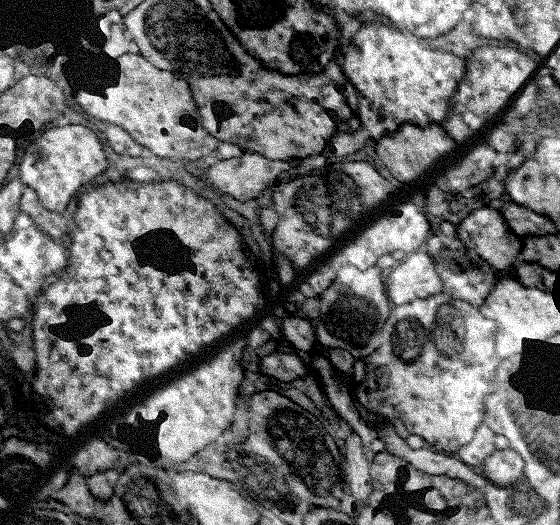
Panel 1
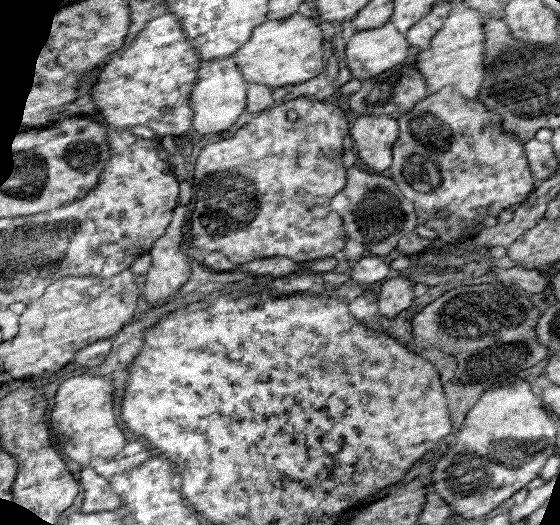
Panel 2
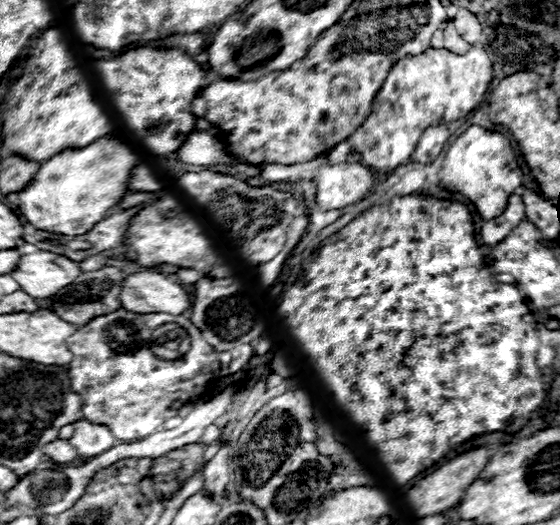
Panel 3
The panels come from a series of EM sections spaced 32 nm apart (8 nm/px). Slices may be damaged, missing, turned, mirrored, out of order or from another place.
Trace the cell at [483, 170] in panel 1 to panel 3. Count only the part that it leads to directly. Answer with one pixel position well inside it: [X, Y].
[67, 192]

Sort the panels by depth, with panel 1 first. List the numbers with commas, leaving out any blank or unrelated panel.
1, 2, 3

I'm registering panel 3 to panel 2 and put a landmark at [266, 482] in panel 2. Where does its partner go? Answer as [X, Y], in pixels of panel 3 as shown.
[475, 355]

